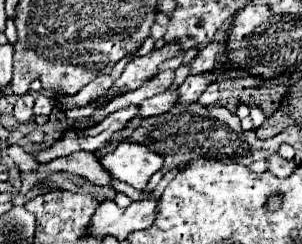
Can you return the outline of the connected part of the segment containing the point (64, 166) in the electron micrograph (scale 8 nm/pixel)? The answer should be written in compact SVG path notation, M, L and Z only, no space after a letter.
M76 152L76 156L68 156L64 160L52 160L52 172L72 172L90 180L92 184L112 188L112 174L98 162L98 158L90 152Z

